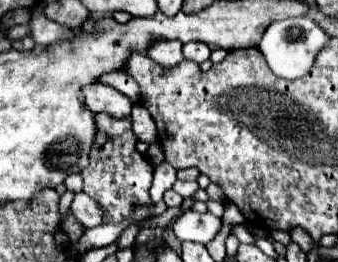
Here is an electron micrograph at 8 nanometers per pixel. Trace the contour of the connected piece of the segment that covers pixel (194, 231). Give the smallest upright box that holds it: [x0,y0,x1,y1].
[173,211,221,245]

